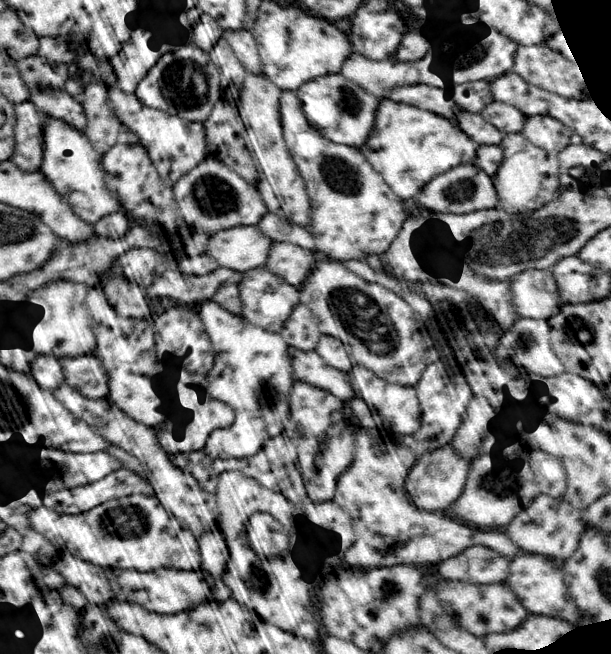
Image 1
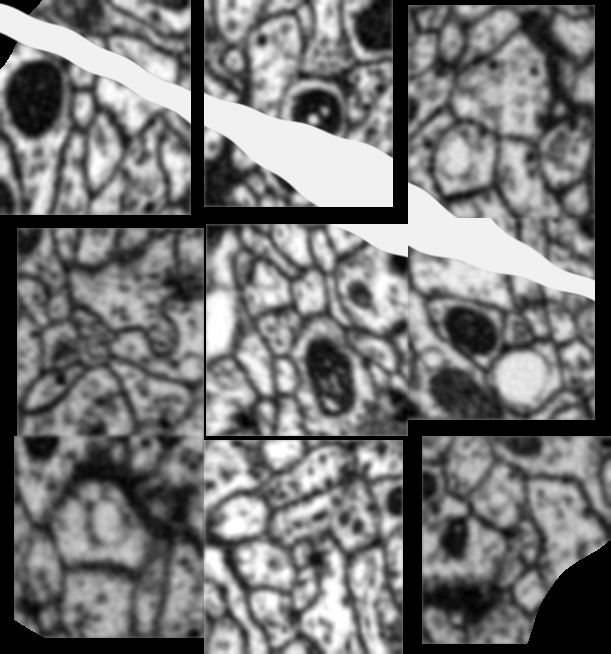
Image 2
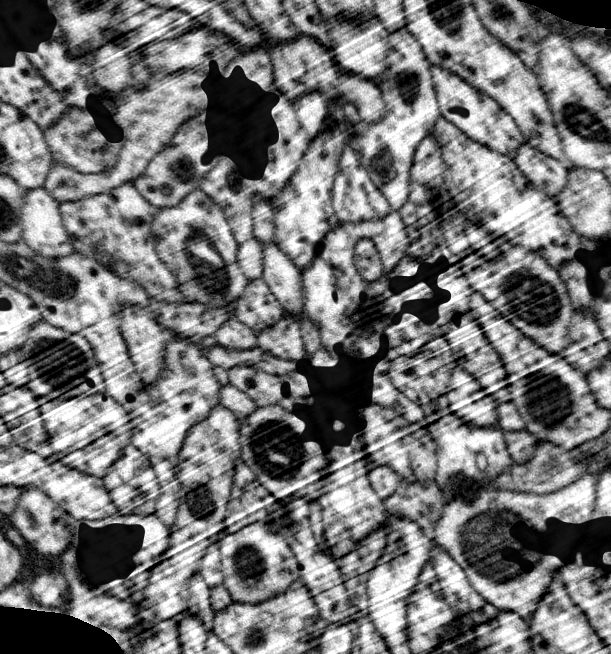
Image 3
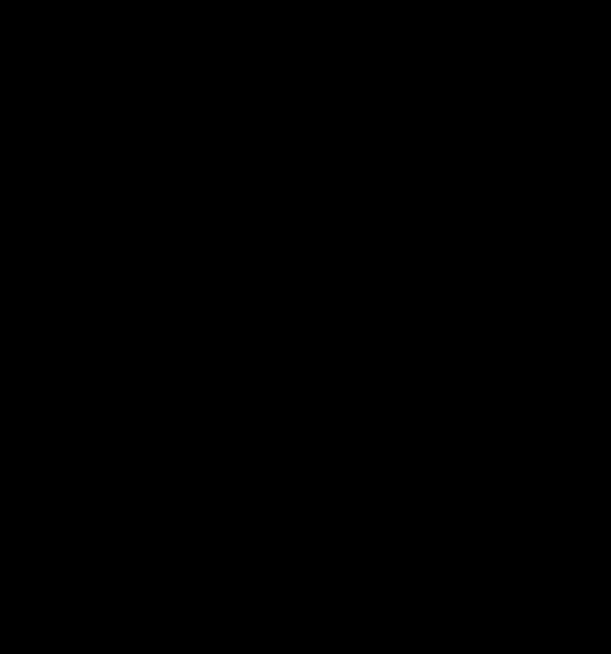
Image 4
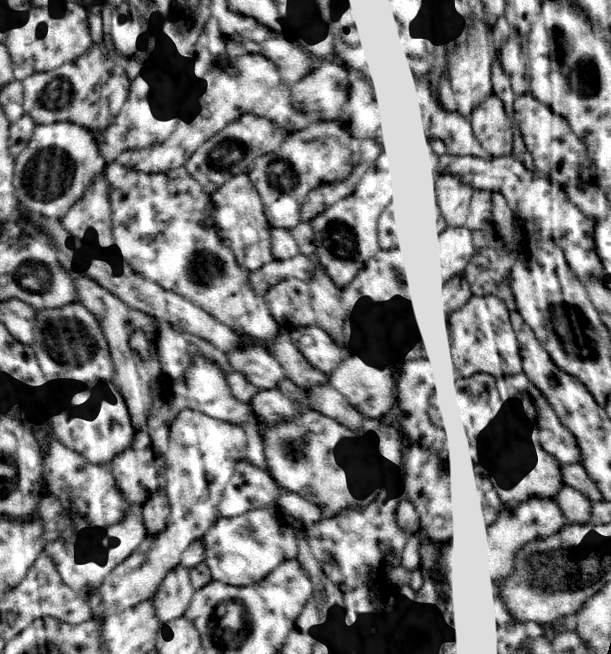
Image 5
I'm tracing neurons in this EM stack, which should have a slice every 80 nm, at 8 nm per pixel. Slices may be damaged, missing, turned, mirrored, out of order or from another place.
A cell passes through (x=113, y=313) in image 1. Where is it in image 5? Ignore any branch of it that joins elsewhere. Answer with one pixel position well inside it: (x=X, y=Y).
(x=477, y=404)

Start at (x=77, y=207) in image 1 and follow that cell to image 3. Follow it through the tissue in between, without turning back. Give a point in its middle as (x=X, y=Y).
(x=407, y=549)

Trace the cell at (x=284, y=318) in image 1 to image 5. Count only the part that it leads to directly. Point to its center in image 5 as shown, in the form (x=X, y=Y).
(x=315, y=342)

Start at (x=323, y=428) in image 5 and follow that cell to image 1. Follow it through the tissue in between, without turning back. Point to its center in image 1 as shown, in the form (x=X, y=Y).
(x=210, y=198)

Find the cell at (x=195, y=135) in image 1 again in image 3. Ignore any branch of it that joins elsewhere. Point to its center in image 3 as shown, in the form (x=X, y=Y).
(x=320, y=572)

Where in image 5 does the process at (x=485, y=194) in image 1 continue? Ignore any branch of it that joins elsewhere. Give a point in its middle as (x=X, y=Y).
(x=70, y=347)

